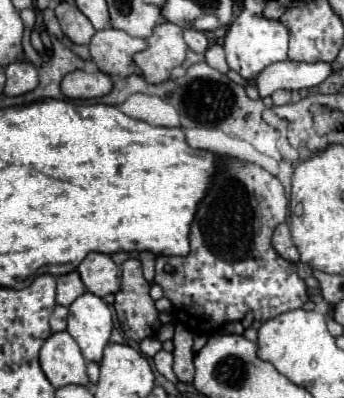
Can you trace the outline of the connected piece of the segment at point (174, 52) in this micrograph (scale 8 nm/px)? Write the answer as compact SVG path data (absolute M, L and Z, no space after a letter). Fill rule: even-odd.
M159 23L151 37L145 39L147 49L133 55L135 65L143 71L149 83L163 83L169 79L171 69L185 61L187 45L183 41L183 29L175 23Z

